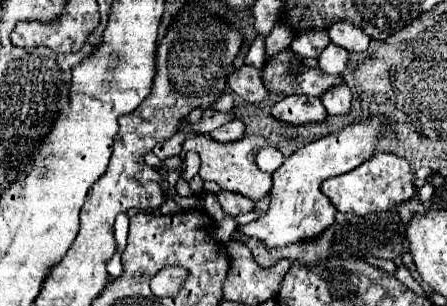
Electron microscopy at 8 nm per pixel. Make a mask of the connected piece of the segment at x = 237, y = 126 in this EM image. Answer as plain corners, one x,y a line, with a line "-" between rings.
235,118
235,120
229,120
229,122
225,122
223,126
215,128
209,136
215,138
217,142
235,142
235,140
243,138
243,132
245,132
243,122
241,122
239,118

